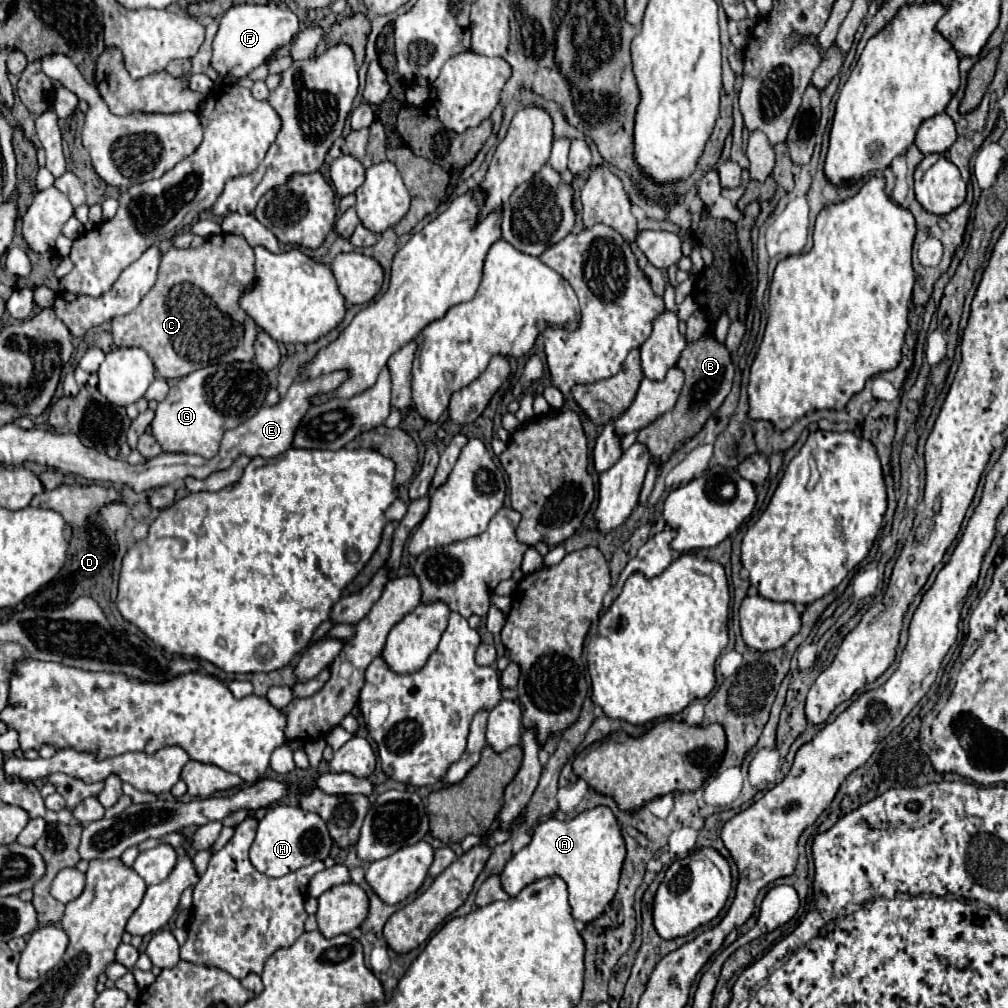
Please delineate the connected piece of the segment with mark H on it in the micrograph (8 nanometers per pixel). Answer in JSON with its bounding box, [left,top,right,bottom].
[249,804,333,878]

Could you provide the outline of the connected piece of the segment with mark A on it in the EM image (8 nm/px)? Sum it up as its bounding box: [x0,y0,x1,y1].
[501,806,625,922]

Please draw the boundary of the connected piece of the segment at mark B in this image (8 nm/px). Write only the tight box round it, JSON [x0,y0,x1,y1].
[637,334,735,462]

